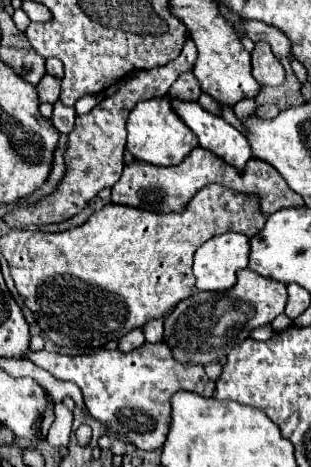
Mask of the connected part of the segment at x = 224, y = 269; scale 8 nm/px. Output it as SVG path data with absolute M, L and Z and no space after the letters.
M229 232L215 236L207 240L197 252L195 252L195 262L193 262L193 274L197 278L197 290L207 290L207 292L223 292L235 286L237 282L237 272L247 268L247 258L249 258L249 238L245 234Z

